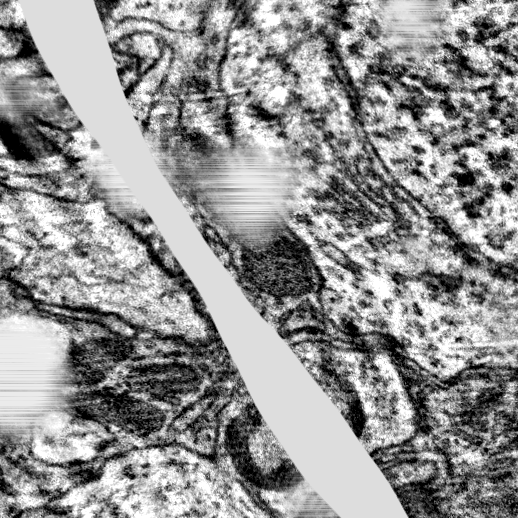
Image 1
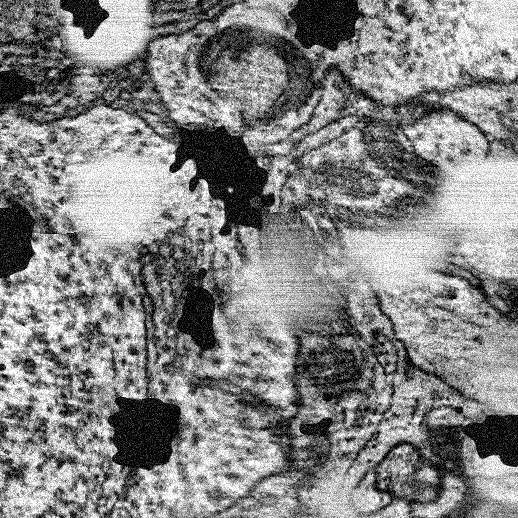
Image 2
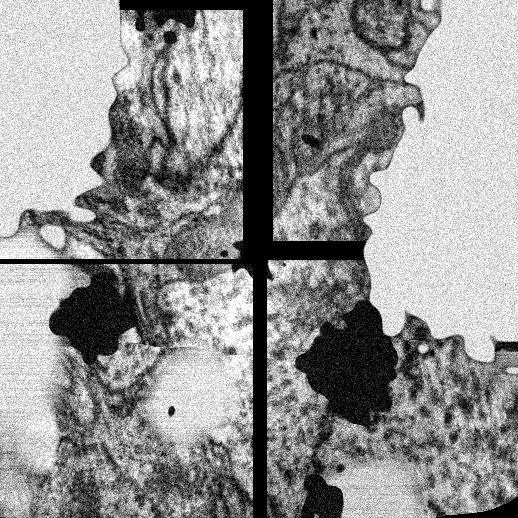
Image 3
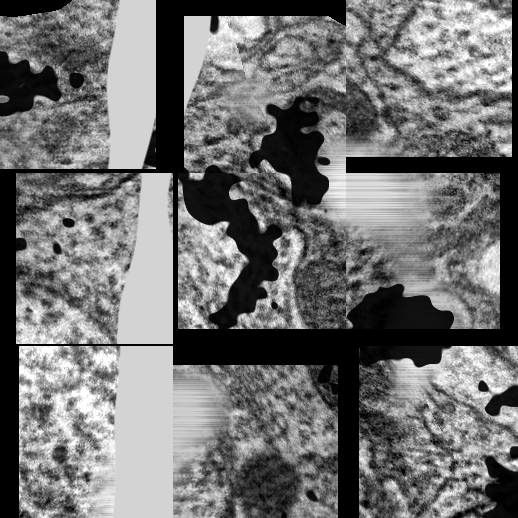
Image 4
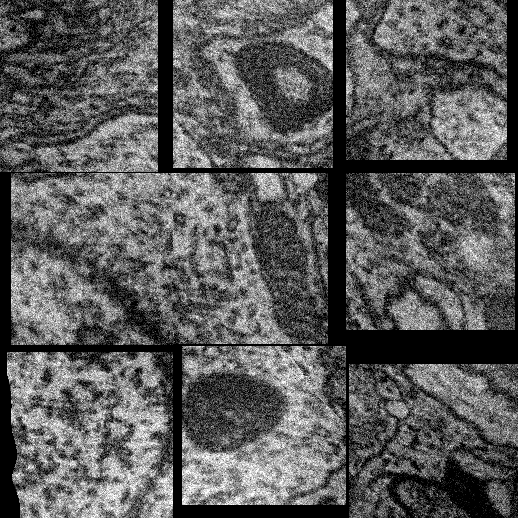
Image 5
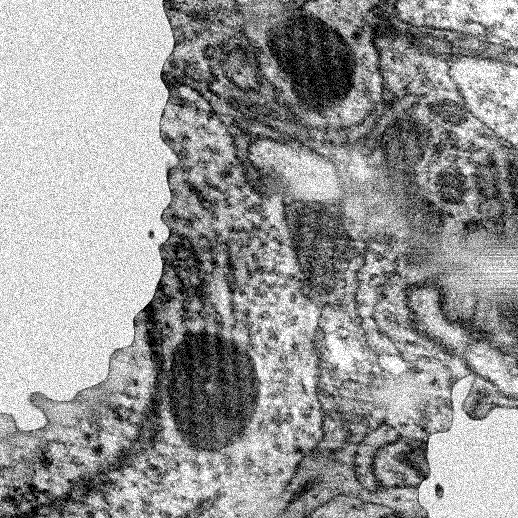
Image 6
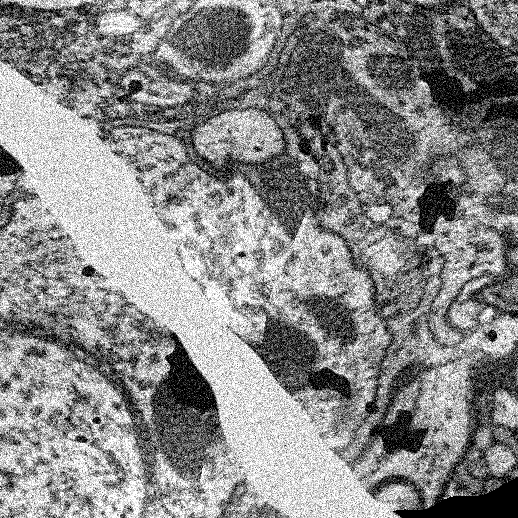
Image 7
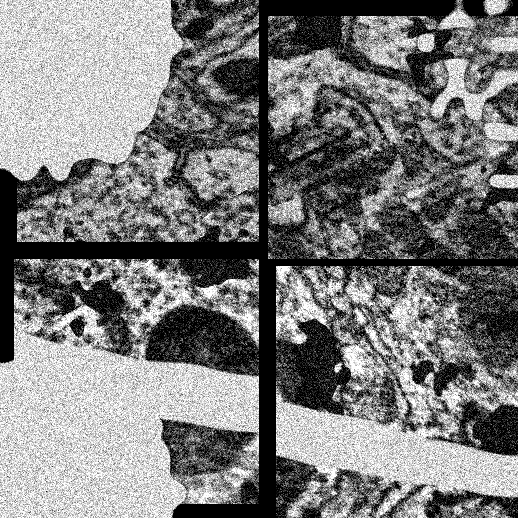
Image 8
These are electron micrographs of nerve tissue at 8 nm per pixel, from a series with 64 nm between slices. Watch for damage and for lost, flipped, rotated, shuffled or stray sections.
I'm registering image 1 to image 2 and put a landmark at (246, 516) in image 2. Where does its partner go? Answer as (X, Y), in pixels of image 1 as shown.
(223, 14)

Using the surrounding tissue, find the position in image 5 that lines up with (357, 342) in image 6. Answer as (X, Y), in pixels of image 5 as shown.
(372, 390)

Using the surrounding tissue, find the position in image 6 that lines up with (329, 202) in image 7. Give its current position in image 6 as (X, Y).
(331, 280)

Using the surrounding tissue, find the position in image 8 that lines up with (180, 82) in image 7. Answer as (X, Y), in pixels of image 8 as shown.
(198, 110)

